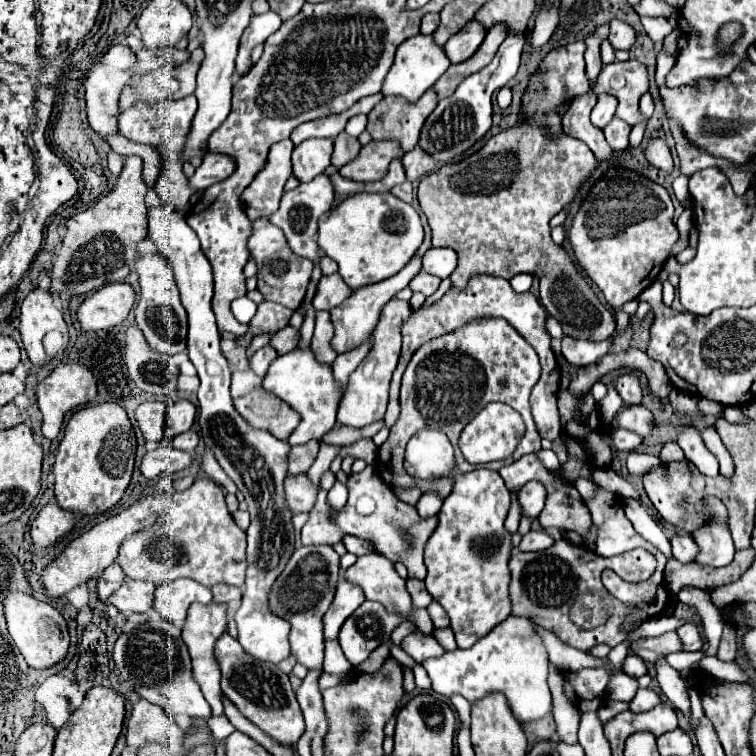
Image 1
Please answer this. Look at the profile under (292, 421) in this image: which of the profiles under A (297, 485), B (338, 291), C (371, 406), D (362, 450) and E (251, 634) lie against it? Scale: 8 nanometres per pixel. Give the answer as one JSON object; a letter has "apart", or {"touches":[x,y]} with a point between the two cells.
{"A":"apart","B":"apart","C":"apart","D":"apart","E":{"touches":[255,426]}}

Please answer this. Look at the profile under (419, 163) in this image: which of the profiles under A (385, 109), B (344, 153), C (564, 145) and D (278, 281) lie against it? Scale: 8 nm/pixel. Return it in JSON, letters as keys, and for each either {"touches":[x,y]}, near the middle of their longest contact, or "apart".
{"A":{"touches":[411,149]},"B":"apart","C":{"touches":[430,172]},"D":"apart"}

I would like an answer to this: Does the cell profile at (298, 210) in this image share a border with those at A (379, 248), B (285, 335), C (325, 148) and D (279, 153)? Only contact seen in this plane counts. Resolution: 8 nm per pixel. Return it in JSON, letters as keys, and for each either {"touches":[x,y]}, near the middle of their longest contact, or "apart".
{"A":{"touches":[318,224]},"B":"apart","C":{"touches":[312,178]},"D":{"touches":[278,205]}}

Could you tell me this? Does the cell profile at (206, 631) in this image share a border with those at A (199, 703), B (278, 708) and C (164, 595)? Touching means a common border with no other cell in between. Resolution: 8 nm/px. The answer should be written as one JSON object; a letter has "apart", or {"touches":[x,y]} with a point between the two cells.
{"A":{"touches":[192,673]},"B":{"touches":[217,663]},"C":{"touches":[197,602]}}

